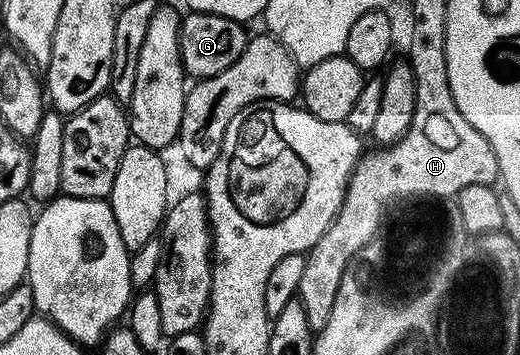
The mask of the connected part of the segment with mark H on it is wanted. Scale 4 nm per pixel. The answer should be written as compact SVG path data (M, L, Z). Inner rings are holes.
M416 16L416 29L413 35L412 48L408 51L408 61L414 70L416 80L421 84L418 88L418 116L412 120L412 129L397 143L397 145L379 149L378 155L367 153L358 167L354 169L354 175L350 178L350 187L346 190L346 199L340 208L338 217L324 232L321 240L310 249L306 259L306 271L304 280L300 280L300 292L298 298L301 299L304 308L307 310L308 320L314 332L322 331L332 319L333 309L336 307L337 297L342 290L342 279L346 277L348 268L357 257L358 253L365 248L372 239L379 237L386 209L397 200L402 198L450 198L457 199L458 194L464 188L473 186L494 186L499 181L498 161L496 152L492 144L483 134L476 132L472 124L460 112L456 104L456 96L447 93L446 114L450 119L442 118L442 110L438 107L438 101L444 94L444 80L448 79L448 68L444 64L430 66L425 70L426 62L430 62L434 57L438 60L445 59L448 48L448 16L444 18L422 18Z

